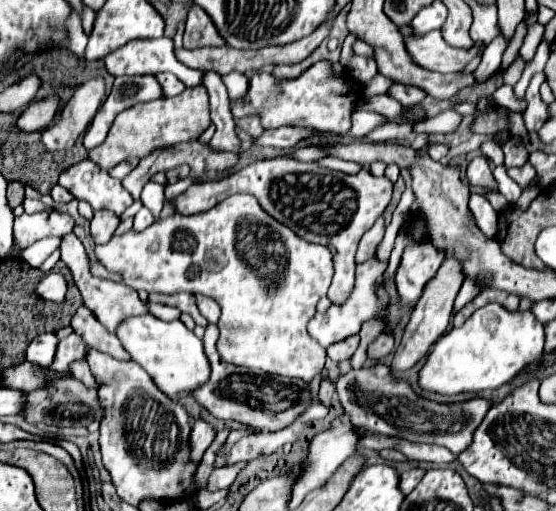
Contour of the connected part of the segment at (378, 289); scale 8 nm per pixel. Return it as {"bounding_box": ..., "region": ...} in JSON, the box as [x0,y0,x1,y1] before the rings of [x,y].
{"bounding_box":[307,257,393,347],"region":[[[371,257],[363,263],[357,263],[357,271],[355,271],[355,287],[351,291],[351,295],[347,297],[345,303],[341,305],[331,305],[325,313],[317,313],[315,317],[309,321],[307,331],[309,335],[319,341],[321,347],[329,347],[337,341],[349,339],[353,335],[359,335],[361,325],[369,319],[381,319],[385,325],[385,333],[393,333],[393,329],[389,327],[389,305],[391,305],[391,297],[383,285],[383,273],[387,269],[387,261],[381,261],[377,257]]]}

